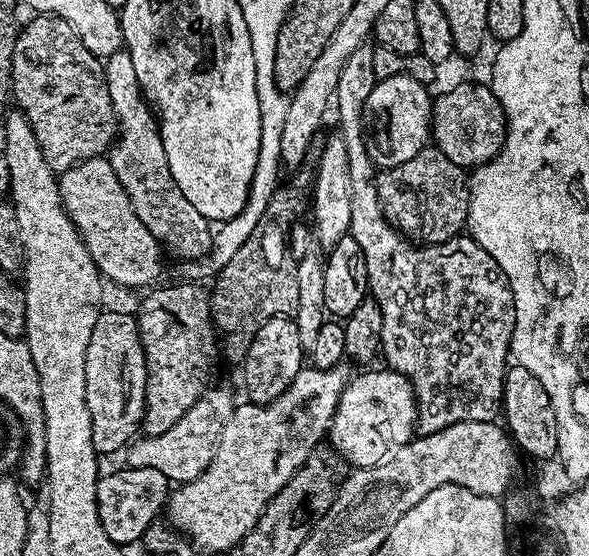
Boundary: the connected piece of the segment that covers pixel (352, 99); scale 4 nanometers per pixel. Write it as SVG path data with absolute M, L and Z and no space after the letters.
M366 44L347 60L337 81L333 106L335 110L339 109L338 137L345 140L345 152L349 152L349 237L357 240L361 252L365 252L367 288L370 297L381 308L381 354L384 359L387 357L386 365L410 380L415 390L420 435L441 432L462 422L494 422L503 408L503 380L509 369L511 337L515 327L513 292L497 260L493 260L493 256L489 256L489 252L485 252L485 248L471 237L460 236L436 246L424 246L404 238L385 220L375 187L377 167L365 133L369 92L373 92L377 81L373 72L374 51L374 45Z

